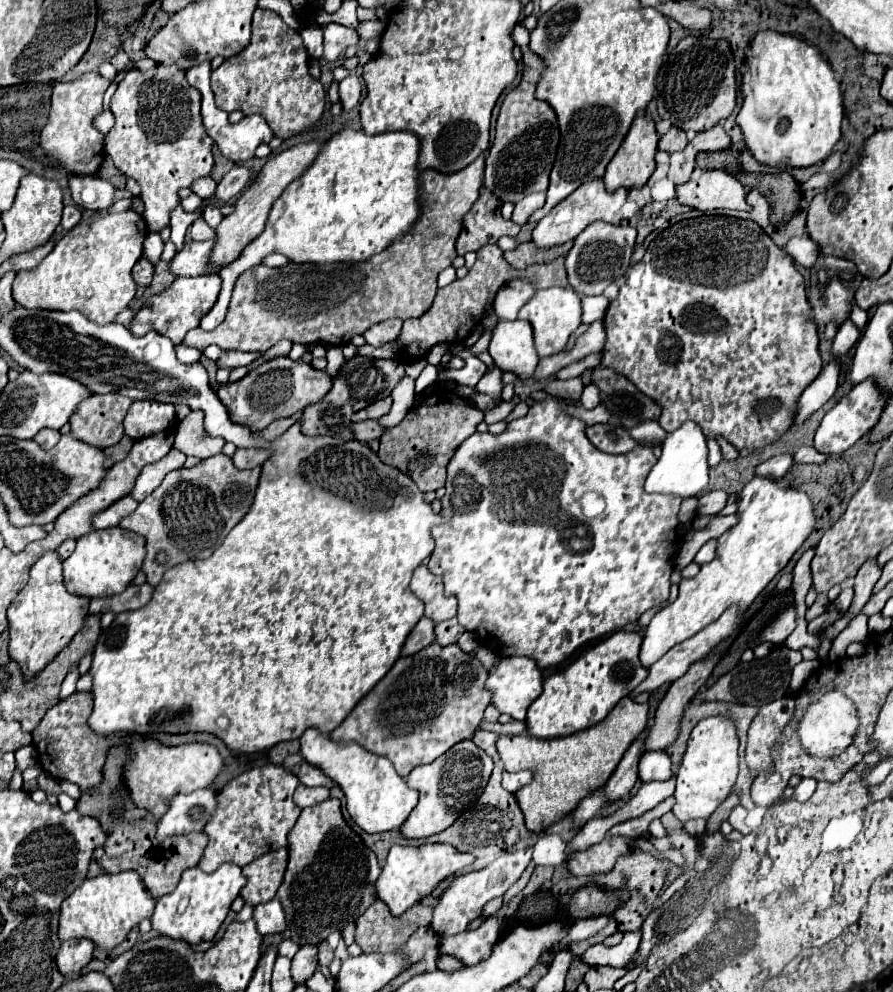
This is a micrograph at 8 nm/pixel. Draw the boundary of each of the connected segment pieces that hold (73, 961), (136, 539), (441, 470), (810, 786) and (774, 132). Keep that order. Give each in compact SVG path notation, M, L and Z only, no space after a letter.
M76 938L76 940L66 940L62 942L56 962L58 970L68 976L68 974L78 974L90 960L94 952L94 942L86 938Z
M122 528L92 530L76 540L76 550L64 560L64 586L70 594L86 598L120 594L136 578L144 562L144 554L144 538L140 534Z
M434 390L432 394L422 396L422 402L412 406L402 422L380 438L378 458L414 478L422 492L438 490L446 482L446 464L454 450L464 442L464 438L476 432L476 426L482 422L482 418L484 414L470 402L464 402L464 398L450 394L448 390Z
M802 778L800 780L800 784L794 788L794 800L798 800L798 802L806 802L812 794L814 794L814 790L816 790L816 780L814 778Z
M764 30L750 42L750 52L746 56L748 70L742 76L742 108L736 122L744 134L746 148L764 166L788 166L806 168L826 160L836 142L840 140L840 124L844 118L840 84L834 78L830 64L820 56L820 52L796 36L778 34L774 30Z

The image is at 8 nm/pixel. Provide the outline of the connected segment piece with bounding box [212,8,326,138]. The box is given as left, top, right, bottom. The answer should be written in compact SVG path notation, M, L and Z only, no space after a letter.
M260 8L254 12L250 46L212 72L212 92L220 110L240 110L246 116L260 114L280 138L302 132L314 124L326 108L324 88L310 76L310 56L298 30L288 28L276 12Z

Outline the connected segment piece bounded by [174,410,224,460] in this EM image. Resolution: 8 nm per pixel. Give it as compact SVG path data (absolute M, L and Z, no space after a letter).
M192 410L184 420L178 422L178 434L174 448L186 456L196 456L200 460L220 454L224 446L222 438L212 438L204 430L204 412Z

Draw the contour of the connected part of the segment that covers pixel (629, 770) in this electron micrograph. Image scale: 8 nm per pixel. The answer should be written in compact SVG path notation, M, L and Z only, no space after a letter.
M650 726L630 744L630 748L626 750L618 768L614 770L614 774L606 782L604 794L608 798L608 804L626 798L630 794L630 790L634 788L634 784L638 780L638 760L644 754L644 740L648 738L648 732L650 732Z

